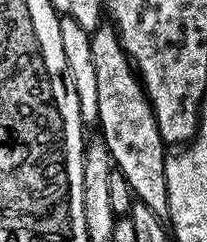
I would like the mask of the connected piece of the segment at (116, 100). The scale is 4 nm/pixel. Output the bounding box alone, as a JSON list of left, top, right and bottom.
[91,22,169,222]

